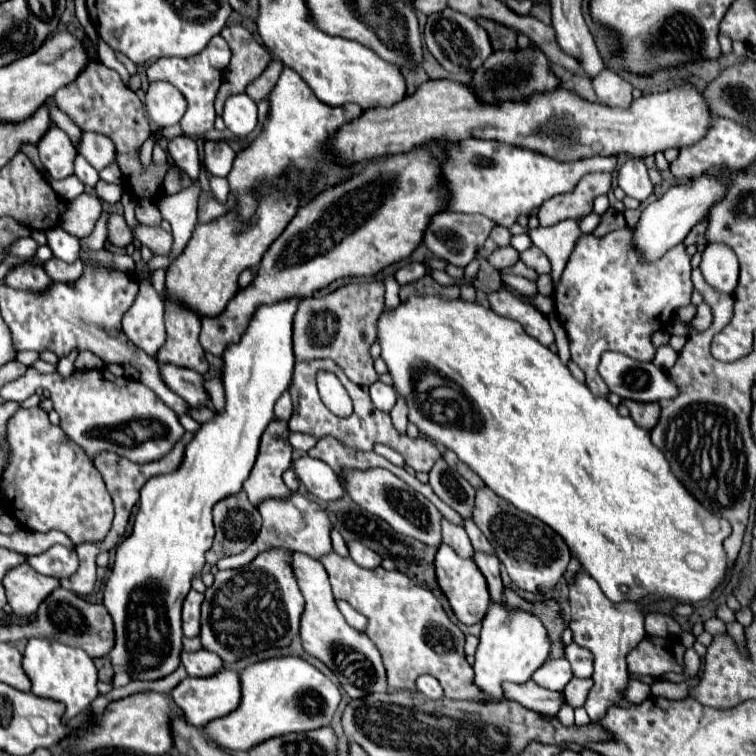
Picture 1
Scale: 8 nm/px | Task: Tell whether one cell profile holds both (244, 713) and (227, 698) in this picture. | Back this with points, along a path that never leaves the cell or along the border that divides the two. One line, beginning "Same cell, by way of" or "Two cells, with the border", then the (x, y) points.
Two cells, with the border (201, 730), (202, 727), (204, 725), (209, 724), (211, 720), (215, 720), (215, 718), (226, 716), (239, 705), (239, 671)

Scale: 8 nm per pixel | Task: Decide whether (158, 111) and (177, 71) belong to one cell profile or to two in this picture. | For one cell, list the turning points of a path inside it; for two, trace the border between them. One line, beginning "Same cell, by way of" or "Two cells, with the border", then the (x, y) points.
Two cells, with the border (150, 81), (168, 82), (183, 94), (187, 101), (187, 109), (179, 124)

